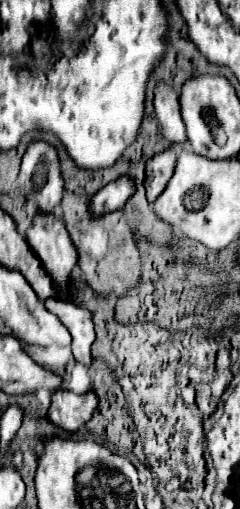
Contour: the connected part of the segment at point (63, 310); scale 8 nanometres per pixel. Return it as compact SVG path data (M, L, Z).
M48 298L46 308L52 314L56 314L62 320L62 324L68 328L68 332L72 334L74 358L88 366L92 362L90 346L94 342L94 326L90 320L90 312L62 298Z

